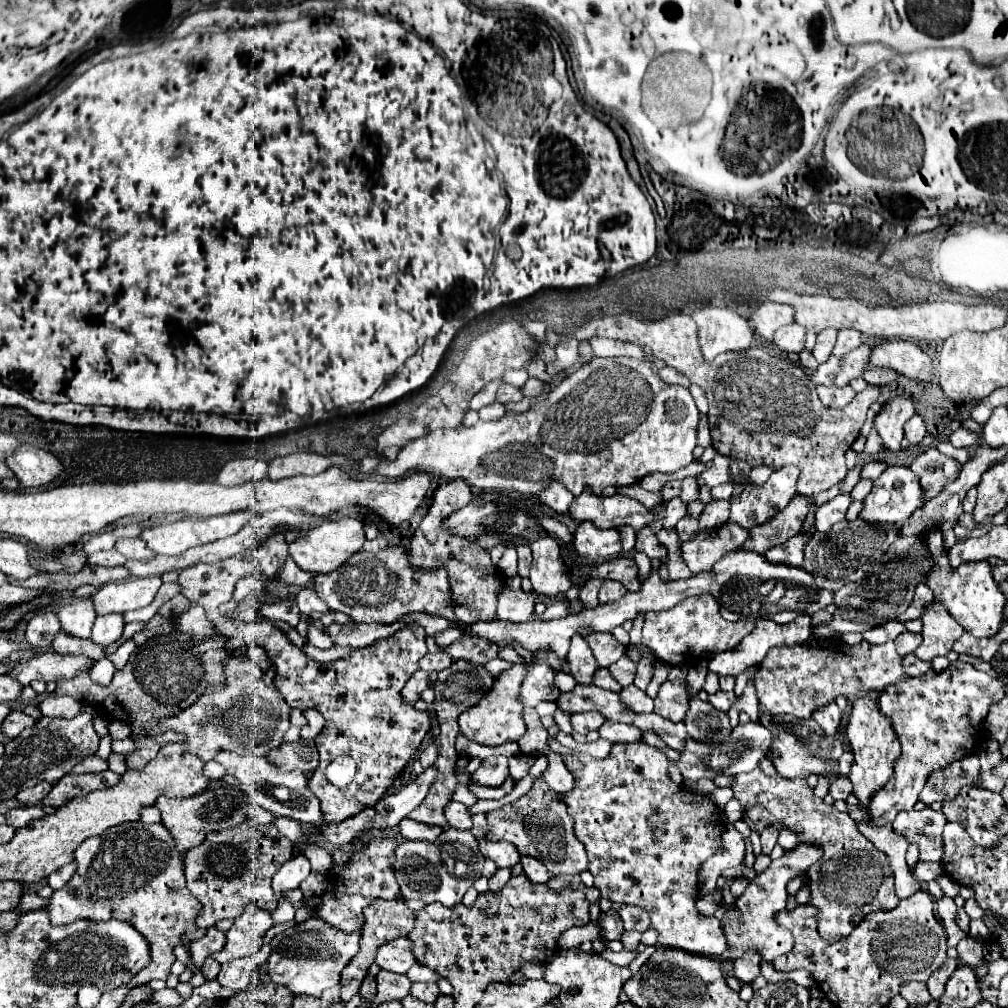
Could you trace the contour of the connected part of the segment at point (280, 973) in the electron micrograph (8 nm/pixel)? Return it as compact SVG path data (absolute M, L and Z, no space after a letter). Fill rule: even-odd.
M311 917L303 923L293 923L283 933L275 935L271 941L271 957L267 961L269 977L277 983L287 987L295 995L309 995L321 997L321 993L339 983L339 975L343 967L357 955L359 951L361 929L353 933L343 933L319 921L319 917Z

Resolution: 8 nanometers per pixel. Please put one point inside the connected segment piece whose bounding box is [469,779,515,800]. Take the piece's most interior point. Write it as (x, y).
(482, 792)

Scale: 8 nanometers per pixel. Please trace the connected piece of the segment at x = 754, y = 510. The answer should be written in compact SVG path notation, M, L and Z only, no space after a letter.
M731 459L729 471L731 471L731 483L733 485L741 485L743 487L743 493L737 495L737 497L735 495L731 497L731 517L729 517L727 523L737 523L737 525L743 525L745 529L751 529L755 525L761 525L763 521L769 521L771 517L775 517L781 509L787 507L787 503L797 493L795 483L797 483L797 477L799 477L799 469L795 469L795 465L783 465L781 469L775 469L771 473L771 477L763 485L749 483L751 465L747 465L745 461Z

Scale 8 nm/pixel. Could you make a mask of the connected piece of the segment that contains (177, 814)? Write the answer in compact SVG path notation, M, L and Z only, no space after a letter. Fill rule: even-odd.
M221 785L221 787L205 789L203 793L193 795L193 797L185 797L185 799L159 797L155 801L155 807L161 811L163 825L173 835L177 849L181 853L187 853L189 849L201 845L201 841L205 839L207 833L221 831L221 829L231 829L237 823L241 823L243 819L247 819L247 807L249 807L249 803L251 803L251 799L249 799L249 795L245 791L241 791L237 787Z

